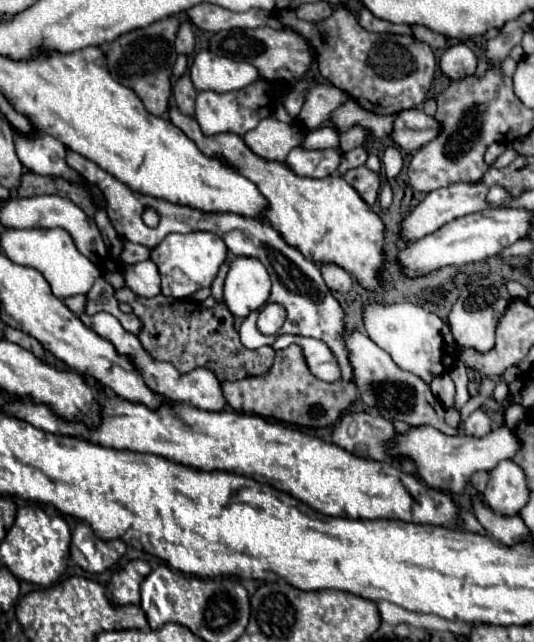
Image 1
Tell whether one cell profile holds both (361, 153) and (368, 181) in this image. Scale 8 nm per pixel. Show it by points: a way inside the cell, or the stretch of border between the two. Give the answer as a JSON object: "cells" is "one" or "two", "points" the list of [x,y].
{"cells":"two","points":[[343,177],[349,170],[365,165]]}

